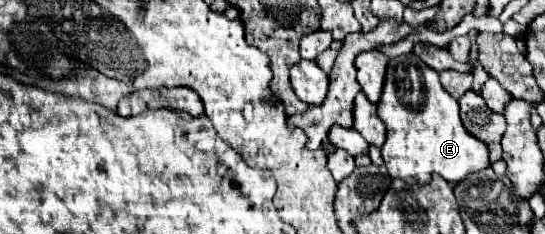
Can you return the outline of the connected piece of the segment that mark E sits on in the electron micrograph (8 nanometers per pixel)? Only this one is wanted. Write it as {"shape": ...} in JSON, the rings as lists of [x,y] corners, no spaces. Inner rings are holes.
{"shape":[[[413,52],[389,60],[377,114],[387,128],[381,156],[391,178],[401,178],[407,184],[425,184],[435,172],[447,182],[459,182],[467,174],[489,166],[487,146],[463,128],[459,104],[441,86],[439,72],[425,66]]]}

